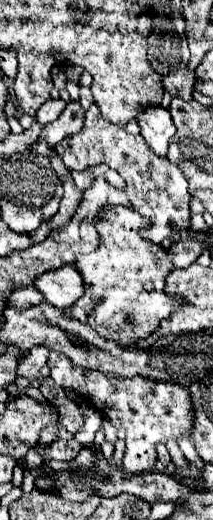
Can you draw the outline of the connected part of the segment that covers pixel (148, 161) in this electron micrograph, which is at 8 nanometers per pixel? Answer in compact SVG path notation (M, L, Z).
M91 105L85 113L83 129L69 139L63 139L55 147L57 155L63 159L65 167L71 171L85 171L95 165L109 165L119 171L125 179L125 193L129 197L129 207L143 215L151 225L143 229L139 235L151 243L163 243L175 233L185 233L191 227L191 211L189 201L191 195L187 191L187 179L169 159L157 157L145 143L141 135L129 135L123 127L107 123L99 115L99 107Z

